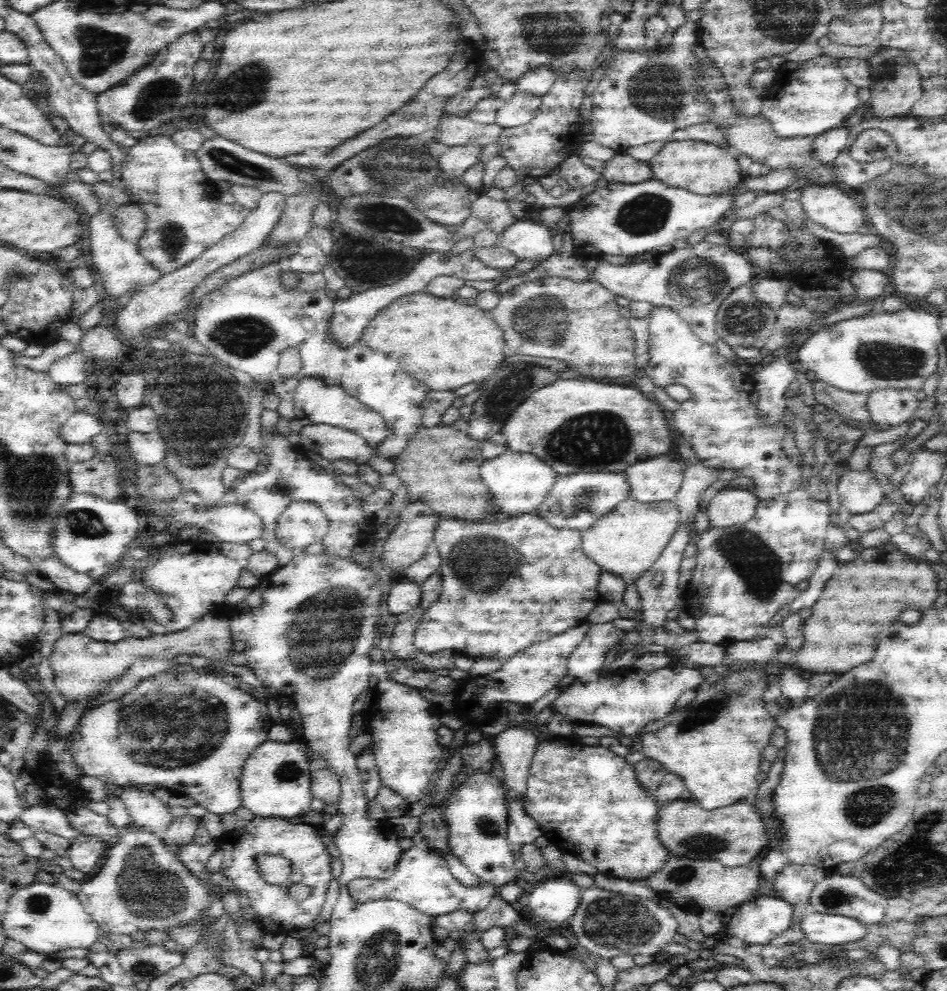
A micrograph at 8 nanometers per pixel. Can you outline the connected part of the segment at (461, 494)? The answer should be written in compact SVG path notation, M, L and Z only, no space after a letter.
M441 424L431 429L420 427L405 451L393 460L393 472L408 490L410 502L425 502L439 516L480 524L486 522L488 516L498 514L494 497L480 478L484 460L480 441L470 439L464 431Z

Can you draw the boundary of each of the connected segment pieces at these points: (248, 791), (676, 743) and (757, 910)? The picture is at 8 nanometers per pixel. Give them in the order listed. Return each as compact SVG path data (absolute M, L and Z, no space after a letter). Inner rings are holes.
M298 737L289 743L268 739L246 759L241 776L241 798L244 808L255 817L294 819L310 813L313 793L309 753L306 744Z
M732 665L720 669L720 678L713 683L698 686L694 700L681 709L672 721L653 733L645 733L641 738L641 752L648 758L662 763L668 772L679 776L685 789L692 793L692 799L704 810L714 810L738 802L754 804L758 794L758 774L764 760L762 752L770 746L774 731L779 730L777 719L766 709L764 692L768 690L768 673L749 666Z
M759 896L734 913L725 931L742 943L766 946L795 922L793 906L778 896Z

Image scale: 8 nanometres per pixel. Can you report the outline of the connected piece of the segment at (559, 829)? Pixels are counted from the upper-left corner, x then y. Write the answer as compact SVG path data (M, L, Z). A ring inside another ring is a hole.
M570 736L539 742L536 750L534 750L531 767L529 768L527 791L526 802L523 805L524 810L530 815L530 818L533 818L540 825L542 835L548 839L548 842L556 845L563 853L572 853L580 856L590 866L594 866L598 873L629 881L642 882L651 874L662 870L670 858L668 849L662 844L659 837L659 814L662 804L658 803L658 799L656 799L656 790L646 790L636 778L635 765L628 762L625 756L614 754L614 751L606 747L577 743Z

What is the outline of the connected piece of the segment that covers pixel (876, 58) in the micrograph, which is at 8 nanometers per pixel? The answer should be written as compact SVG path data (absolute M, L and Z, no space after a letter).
M882 47L876 50L874 56L867 59L869 65L871 84L868 86L870 108L868 115L876 120L892 120L911 115L912 108L923 94L921 79L911 71L912 63L906 53L891 47Z

